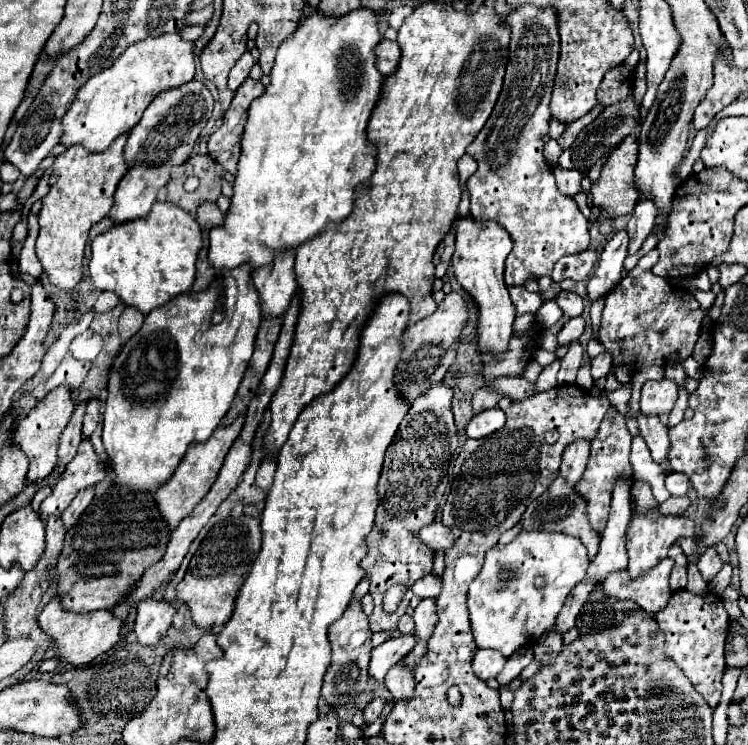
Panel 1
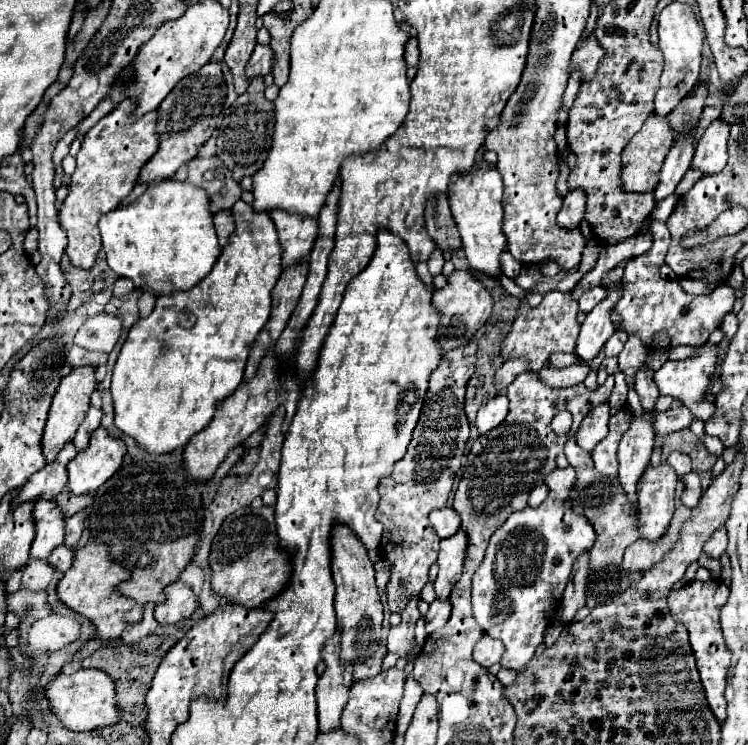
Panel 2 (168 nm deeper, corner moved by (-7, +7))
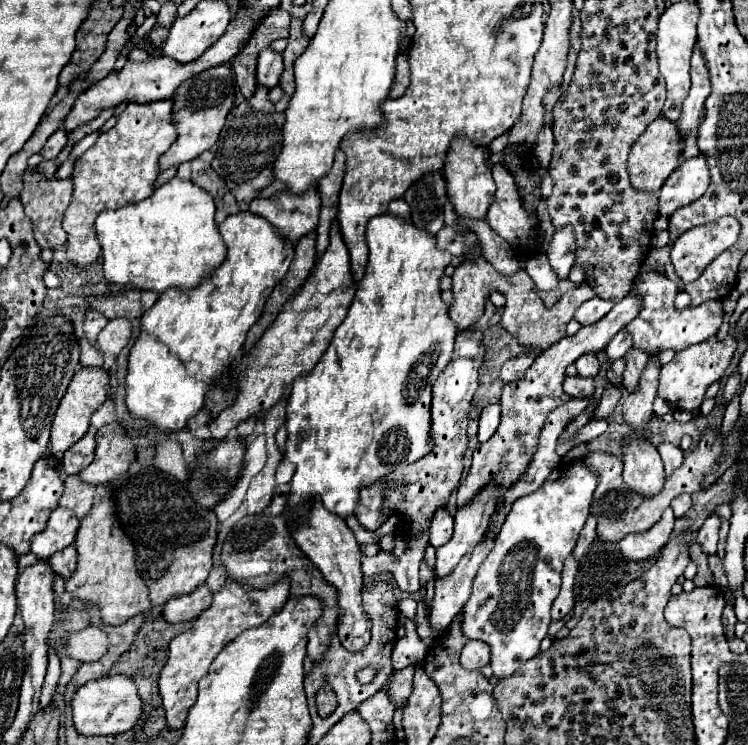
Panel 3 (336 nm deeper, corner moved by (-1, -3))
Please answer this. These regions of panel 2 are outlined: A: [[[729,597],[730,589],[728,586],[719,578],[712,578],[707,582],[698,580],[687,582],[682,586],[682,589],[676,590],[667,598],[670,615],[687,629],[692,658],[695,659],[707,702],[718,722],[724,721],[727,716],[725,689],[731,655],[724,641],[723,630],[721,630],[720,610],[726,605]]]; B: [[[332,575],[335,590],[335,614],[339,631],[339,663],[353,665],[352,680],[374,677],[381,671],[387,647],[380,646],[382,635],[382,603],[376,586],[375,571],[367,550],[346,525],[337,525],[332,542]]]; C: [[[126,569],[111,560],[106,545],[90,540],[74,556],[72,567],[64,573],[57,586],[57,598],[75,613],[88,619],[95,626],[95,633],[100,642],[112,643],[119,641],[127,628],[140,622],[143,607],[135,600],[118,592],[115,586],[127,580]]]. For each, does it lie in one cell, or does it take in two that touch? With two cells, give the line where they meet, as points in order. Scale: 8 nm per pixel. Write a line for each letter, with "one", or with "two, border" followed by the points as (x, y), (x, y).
A: one
B: two, border (380, 646), (367, 659), (353, 665)
C: one

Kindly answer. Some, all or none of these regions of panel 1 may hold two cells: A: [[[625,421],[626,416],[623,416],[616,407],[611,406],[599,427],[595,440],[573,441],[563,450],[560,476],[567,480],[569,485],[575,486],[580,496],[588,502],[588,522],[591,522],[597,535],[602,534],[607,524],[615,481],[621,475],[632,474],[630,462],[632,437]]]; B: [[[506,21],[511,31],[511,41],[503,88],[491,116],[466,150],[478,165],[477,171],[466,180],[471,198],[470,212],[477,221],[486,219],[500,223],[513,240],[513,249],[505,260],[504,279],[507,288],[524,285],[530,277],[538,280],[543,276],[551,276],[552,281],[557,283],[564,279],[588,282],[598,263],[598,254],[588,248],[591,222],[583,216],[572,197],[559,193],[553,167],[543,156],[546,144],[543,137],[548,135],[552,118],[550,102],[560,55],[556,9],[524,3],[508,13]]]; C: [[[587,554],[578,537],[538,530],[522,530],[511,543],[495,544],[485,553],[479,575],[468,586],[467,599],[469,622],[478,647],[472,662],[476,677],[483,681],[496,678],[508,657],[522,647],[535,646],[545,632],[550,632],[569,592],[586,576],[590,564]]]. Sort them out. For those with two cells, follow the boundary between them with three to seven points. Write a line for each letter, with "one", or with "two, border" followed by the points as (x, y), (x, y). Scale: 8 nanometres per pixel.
A: two, border (591, 441), (584, 470), (574, 485)
B: two, border (588, 248), (578, 253), (564, 254), (553, 266), (551, 275)
C: two, border (478, 648), (495, 649), (506, 658)

